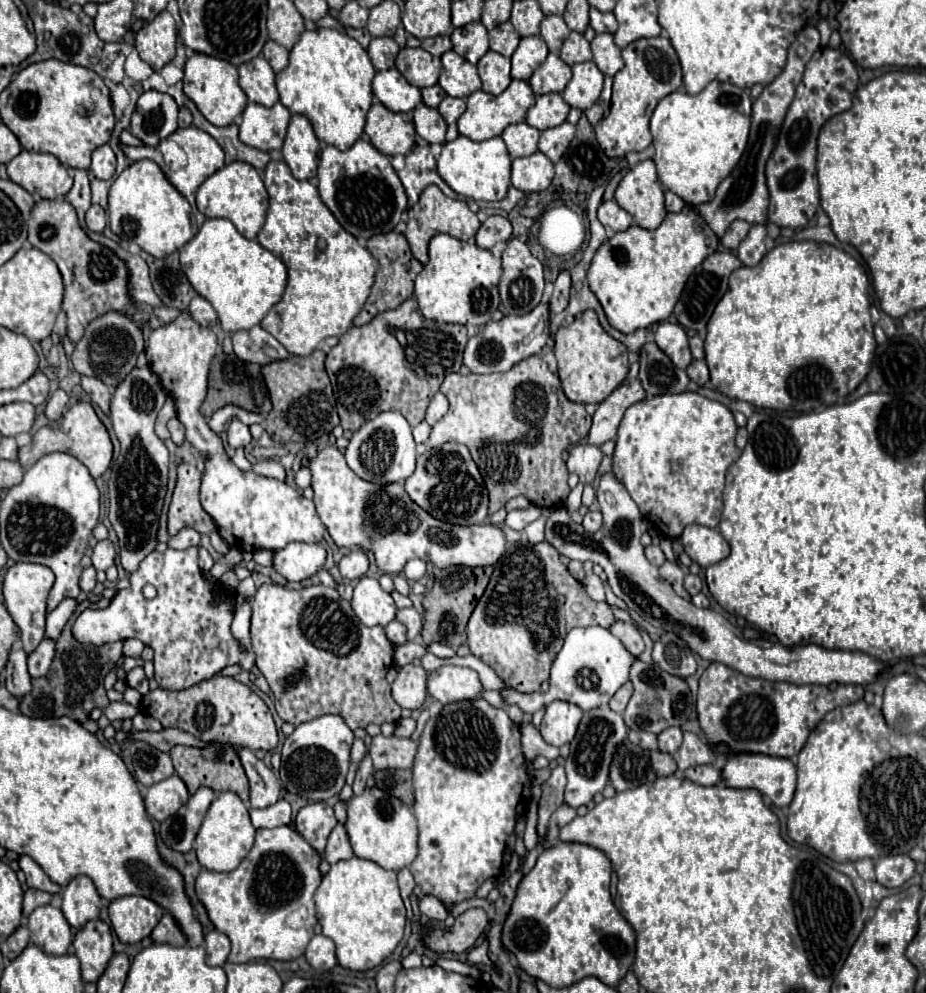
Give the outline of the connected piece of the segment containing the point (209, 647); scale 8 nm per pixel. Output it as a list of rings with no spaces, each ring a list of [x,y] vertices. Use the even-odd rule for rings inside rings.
[[[190,547],[184,551],[166,549],[162,553],[152,551],[142,563],[136,573],[130,575],[130,587],[124,593],[116,593],[112,603],[106,609],[86,609],[78,615],[74,623],[74,637],[80,643],[92,643],[92,645],[106,645],[114,641],[124,639],[140,639],[144,645],[150,645],[154,649],[154,679],[162,689],[168,691],[184,691],[192,685],[198,685],[206,679],[212,679],[218,675],[224,667],[240,665],[244,671],[250,671],[256,663],[256,655],[252,649],[244,649],[236,637],[230,631],[232,619],[234,619],[234,605],[228,601],[228,595],[216,597],[216,583],[208,581],[200,567],[198,567],[198,549]],[[152,583],[158,591],[154,599],[144,599],[142,589],[144,585]]]

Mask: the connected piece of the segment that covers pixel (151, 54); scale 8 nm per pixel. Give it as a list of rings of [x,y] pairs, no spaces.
[[[168,11],[158,13],[136,33],[136,51],[154,71],[160,71],[176,54],[177,31]]]

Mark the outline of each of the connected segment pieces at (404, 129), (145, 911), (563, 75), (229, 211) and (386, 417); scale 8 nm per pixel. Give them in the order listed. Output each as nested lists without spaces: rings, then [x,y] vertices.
[[[374,103],[366,117],[364,133],[384,155],[406,155],[414,147],[414,123],[406,113],[394,113],[382,103]]]
[[[120,897],[108,907],[110,923],[122,943],[138,943],[152,933],[164,909],[146,897]]]
[[[550,53],[546,61],[534,71],[528,83],[536,95],[560,93],[568,85],[570,77],[572,77],[572,69],[558,55]]]
[[[232,163],[216,171],[212,177],[208,177],[196,191],[196,205],[198,211],[204,213],[208,219],[224,217],[234,223],[240,235],[246,235],[248,239],[256,239],[258,231],[262,229],[266,221],[268,211],[268,193],[262,183],[262,177],[258,171],[248,163]]]
[[[384,411],[378,417],[366,421],[352,437],[344,451],[348,467],[370,483],[402,483],[414,473],[416,467],[416,443],[412,439],[412,427],[398,411]]]

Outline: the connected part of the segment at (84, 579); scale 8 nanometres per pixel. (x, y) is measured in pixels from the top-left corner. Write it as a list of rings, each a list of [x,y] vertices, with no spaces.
[[[88,567],[88,569],[82,571],[80,589],[82,589],[84,593],[90,593],[94,587],[96,587],[96,569],[94,569],[94,567]]]

